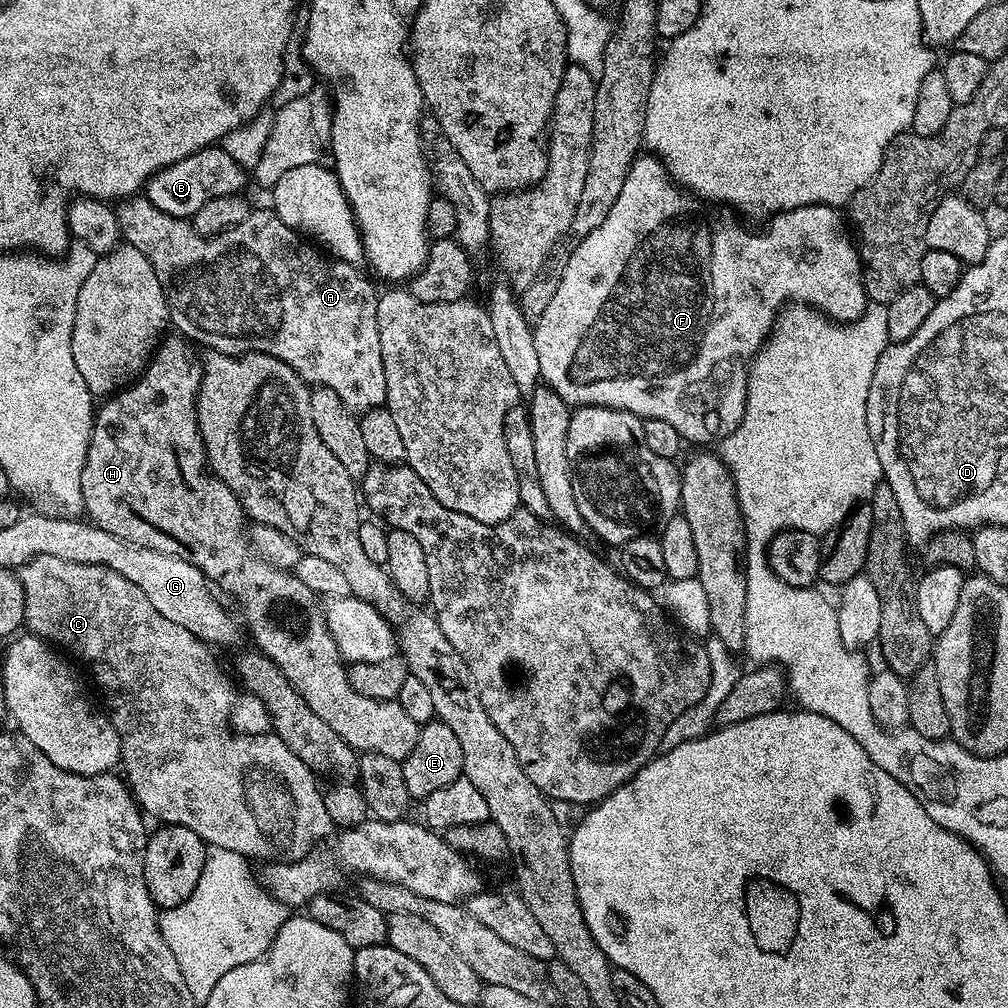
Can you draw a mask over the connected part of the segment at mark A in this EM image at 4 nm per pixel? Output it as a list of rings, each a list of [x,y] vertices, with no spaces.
[[[144,194],[121,199],[116,217],[123,243],[140,250],[154,268],[168,303],[171,327],[179,335],[228,356],[239,358],[245,352],[264,352],[278,358],[289,364],[305,384],[334,390],[353,414],[367,414],[387,401],[376,321],[378,292],[357,265],[325,258],[268,206],[257,207],[244,221],[214,236],[199,233],[187,219],[162,214]]]

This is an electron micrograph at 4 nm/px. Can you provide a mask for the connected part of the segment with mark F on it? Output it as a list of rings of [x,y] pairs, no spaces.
[[[651,154],[637,156],[630,166],[630,174],[626,174],[622,191],[618,193],[618,202],[614,202],[614,206],[610,206],[610,214],[606,214],[606,222],[598,226],[592,240],[588,239],[588,244],[583,243],[584,248],[576,252],[576,260],[567,261],[567,275],[563,275],[562,282],[557,283],[558,291],[550,301],[550,306],[546,306],[542,318],[535,321],[532,337],[538,350],[538,366],[543,383],[554,389],[569,406],[621,408],[623,412],[632,412],[644,420],[662,418],[670,422],[670,426],[674,426],[674,430],[678,430],[678,434],[682,434],[689,445],[712,446],[724,440],[742,422],[748,397],[748,369],[752,367],[756,353],[764,347],[765,340],[771,336],[776,317],[785,305],[789,302],[803,302],[819,310],[833,322],[858,320],[864,313],[866,297],[858,248],[842,216],[840,221],[836,212],[839,211],[835,207],[826,204],[802,206],[795,208],[793,212],[777,212],[767,221],[768,228],[761,232],[751,232],[740,225],[739,215],[720,206],[709,206],[681,188],[668,173],[664,161]]]

